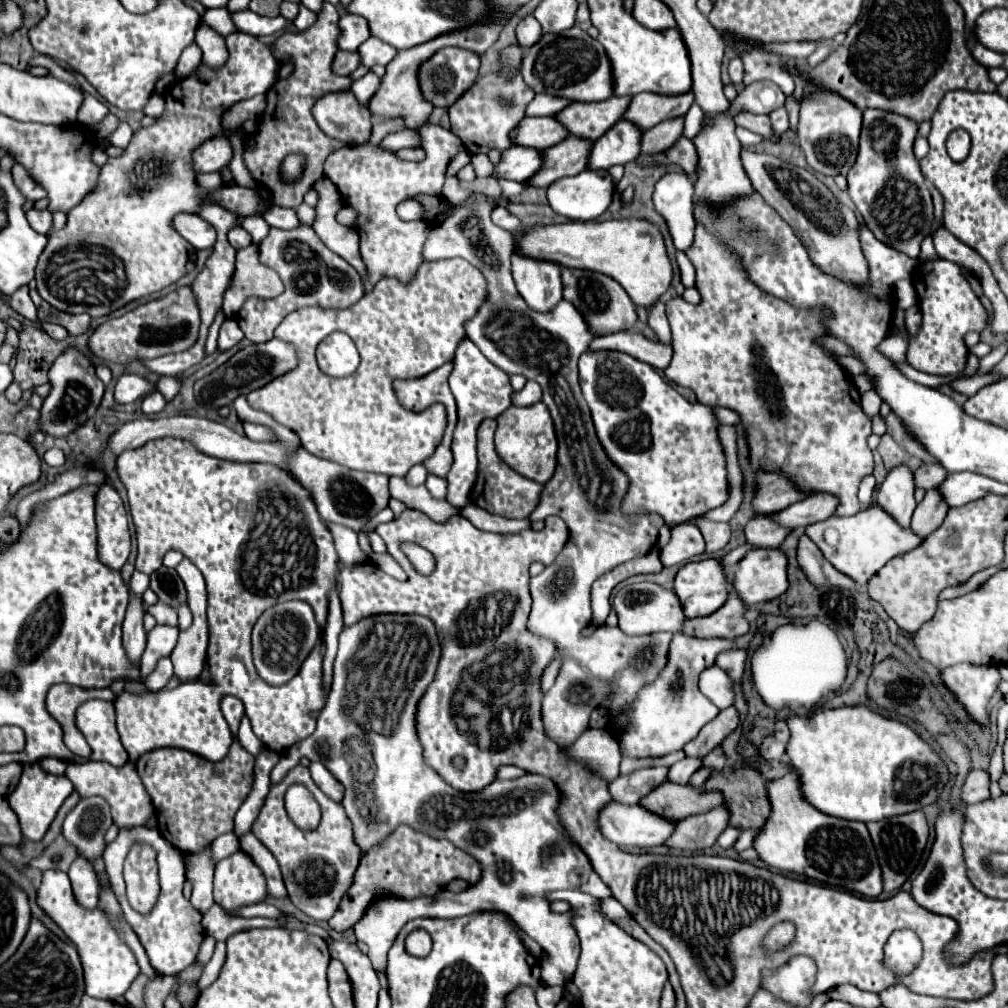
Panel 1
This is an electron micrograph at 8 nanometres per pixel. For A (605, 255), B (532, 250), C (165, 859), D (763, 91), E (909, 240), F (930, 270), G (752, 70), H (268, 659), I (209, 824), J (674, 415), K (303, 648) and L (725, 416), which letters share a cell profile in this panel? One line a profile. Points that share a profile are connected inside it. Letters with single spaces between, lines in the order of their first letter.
A B
C
D
E
F
G
H K
I
J
L

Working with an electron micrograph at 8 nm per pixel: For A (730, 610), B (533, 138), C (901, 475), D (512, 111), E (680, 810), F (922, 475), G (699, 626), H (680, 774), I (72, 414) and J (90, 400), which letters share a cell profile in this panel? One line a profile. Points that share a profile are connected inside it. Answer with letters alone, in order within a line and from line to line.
A G
B
C
D
E
F
H
I J

